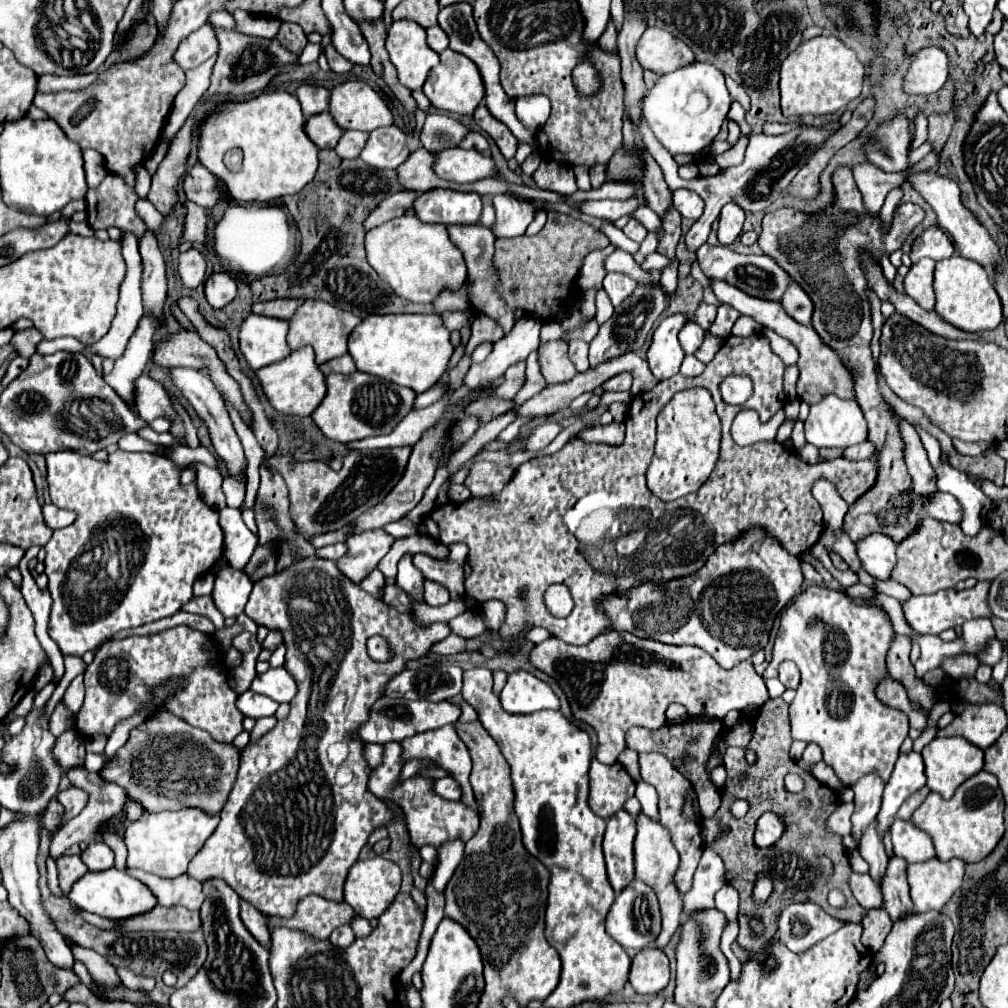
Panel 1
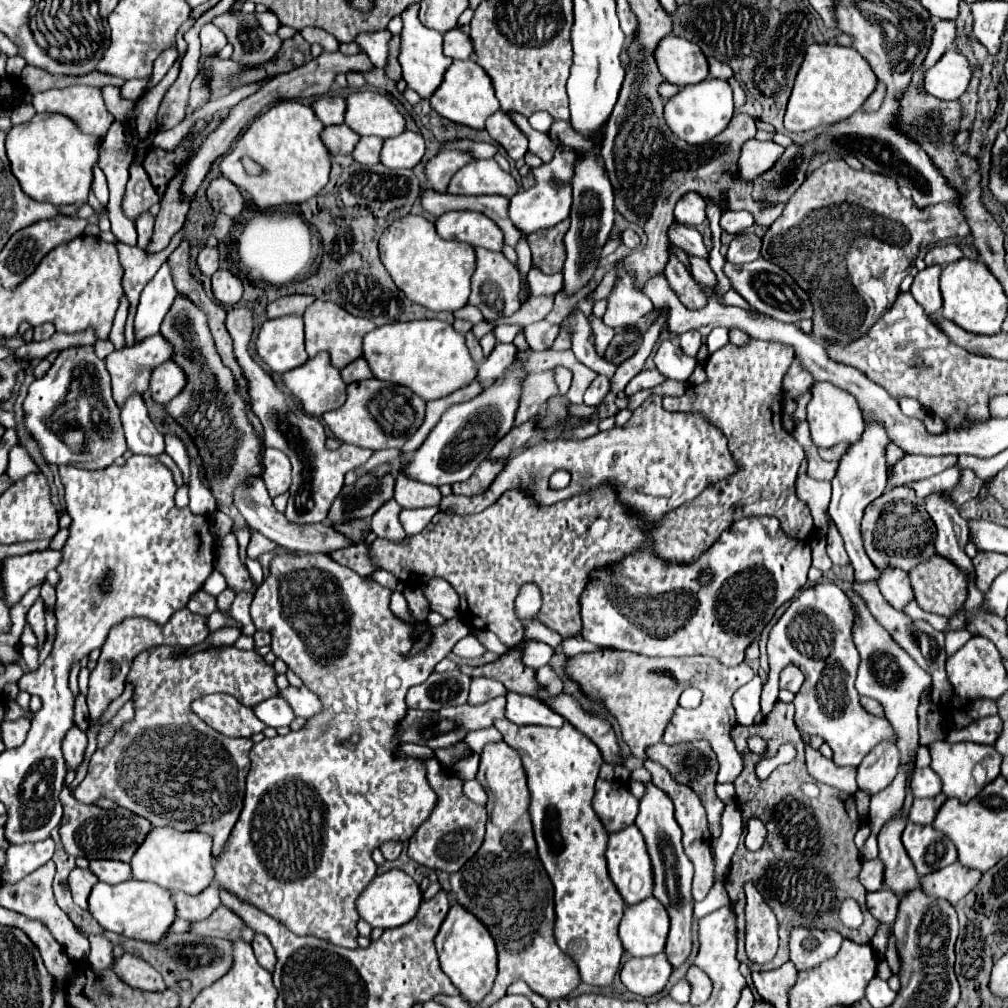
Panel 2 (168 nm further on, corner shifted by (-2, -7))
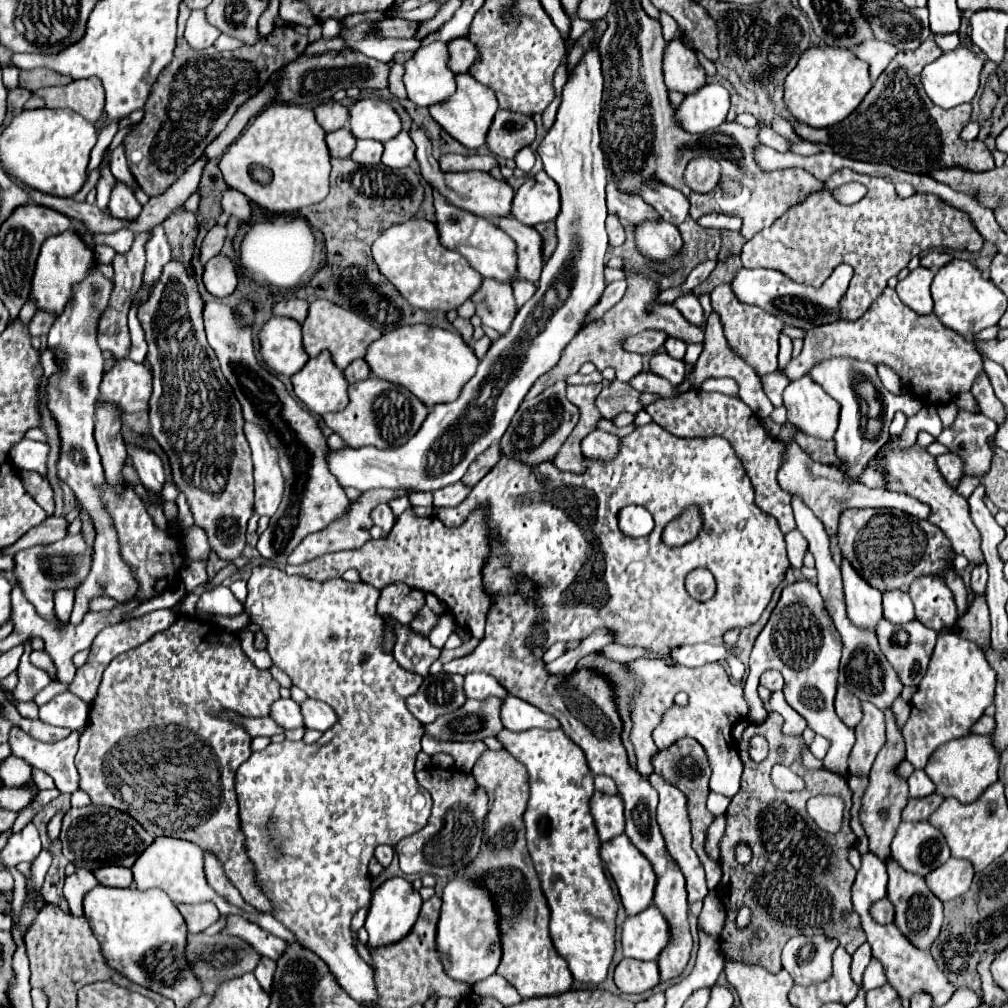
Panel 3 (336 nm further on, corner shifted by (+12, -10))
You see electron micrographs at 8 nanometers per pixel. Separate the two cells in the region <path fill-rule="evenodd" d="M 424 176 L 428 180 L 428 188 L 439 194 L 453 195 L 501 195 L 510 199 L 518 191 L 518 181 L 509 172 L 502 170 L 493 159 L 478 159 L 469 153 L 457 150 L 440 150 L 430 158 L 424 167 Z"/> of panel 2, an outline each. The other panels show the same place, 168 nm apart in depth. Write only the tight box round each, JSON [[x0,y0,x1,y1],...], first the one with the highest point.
[[424,149,472,194],[447,157,518,199]]

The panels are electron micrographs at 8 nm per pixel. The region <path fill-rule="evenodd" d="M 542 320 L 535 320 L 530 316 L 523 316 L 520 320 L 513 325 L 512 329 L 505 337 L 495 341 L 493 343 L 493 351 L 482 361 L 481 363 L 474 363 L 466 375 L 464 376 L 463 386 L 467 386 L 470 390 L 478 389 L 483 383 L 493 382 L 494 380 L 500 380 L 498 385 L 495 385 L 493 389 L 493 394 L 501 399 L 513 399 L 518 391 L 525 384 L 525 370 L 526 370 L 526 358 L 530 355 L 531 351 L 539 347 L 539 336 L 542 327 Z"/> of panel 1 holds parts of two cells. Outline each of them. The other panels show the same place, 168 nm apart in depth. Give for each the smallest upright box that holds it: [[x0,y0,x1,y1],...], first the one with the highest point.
[[463,316,542,389],[493,360,526,399]]

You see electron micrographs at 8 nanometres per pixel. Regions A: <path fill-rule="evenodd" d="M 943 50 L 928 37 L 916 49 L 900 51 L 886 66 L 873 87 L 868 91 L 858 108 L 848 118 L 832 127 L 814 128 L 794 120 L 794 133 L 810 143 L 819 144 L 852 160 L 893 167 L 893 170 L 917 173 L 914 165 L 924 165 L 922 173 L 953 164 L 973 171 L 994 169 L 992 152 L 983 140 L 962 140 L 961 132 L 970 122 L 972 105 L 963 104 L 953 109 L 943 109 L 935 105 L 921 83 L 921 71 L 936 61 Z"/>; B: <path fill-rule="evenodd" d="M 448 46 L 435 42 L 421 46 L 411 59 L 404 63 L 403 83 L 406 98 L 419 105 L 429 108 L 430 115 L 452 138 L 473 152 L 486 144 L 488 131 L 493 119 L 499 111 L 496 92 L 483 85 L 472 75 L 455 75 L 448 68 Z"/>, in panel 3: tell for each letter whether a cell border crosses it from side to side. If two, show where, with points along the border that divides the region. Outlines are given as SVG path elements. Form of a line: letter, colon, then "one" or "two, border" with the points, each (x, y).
A: one
B: two, border (455, 75), (455, 92), (429, 108)

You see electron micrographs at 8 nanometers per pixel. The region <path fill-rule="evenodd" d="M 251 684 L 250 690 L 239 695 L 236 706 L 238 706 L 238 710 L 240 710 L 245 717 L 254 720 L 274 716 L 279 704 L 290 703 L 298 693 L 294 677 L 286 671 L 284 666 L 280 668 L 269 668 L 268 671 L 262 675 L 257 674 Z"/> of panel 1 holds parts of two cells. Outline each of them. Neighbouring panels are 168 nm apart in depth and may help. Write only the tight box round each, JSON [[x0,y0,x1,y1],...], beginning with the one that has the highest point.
[[250,668,298,703],[236,690,279,720]]

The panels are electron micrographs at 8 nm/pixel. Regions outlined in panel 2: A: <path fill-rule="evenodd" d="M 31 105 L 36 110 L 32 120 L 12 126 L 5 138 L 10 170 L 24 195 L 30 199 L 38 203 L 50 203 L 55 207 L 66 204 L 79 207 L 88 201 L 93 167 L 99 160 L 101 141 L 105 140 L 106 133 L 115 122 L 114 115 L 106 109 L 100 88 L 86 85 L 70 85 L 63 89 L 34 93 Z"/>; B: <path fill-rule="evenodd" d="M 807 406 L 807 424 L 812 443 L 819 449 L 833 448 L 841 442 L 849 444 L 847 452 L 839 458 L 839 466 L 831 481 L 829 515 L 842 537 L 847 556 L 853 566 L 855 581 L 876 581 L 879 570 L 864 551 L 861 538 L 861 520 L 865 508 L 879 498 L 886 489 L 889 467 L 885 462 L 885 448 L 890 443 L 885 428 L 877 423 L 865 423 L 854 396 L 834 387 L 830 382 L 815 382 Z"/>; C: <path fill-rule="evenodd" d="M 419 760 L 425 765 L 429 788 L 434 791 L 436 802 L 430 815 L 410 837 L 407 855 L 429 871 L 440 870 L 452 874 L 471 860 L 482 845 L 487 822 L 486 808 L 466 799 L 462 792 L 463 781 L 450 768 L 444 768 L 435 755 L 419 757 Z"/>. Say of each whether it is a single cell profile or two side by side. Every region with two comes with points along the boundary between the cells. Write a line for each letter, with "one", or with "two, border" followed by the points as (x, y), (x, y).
A: two, border (36, 113), (45, 112), (65, 115), (80, 131), (95, 135), (101, 140)
B: two, border (865, 423), (860, 438), (849, 445)
C: one

